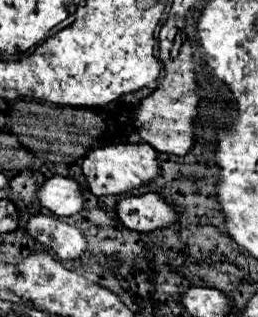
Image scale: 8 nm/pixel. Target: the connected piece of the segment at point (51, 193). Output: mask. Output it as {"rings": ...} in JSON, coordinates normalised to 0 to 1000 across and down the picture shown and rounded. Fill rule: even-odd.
{"rings":[[[205,555],[143,599],[143,637],[213,681],[275,681],[322,656],[314,593],[283,562]]]}

